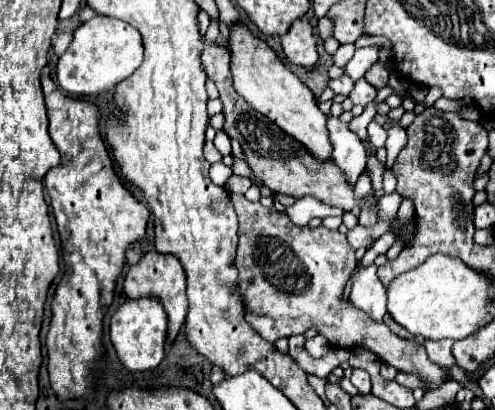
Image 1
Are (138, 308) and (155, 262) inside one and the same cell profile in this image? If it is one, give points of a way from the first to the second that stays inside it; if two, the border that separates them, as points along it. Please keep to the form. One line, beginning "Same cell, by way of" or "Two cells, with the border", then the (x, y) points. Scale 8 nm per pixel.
Two cells, with the border (126, 298), (139, 299), (143, 296), (155, 295), (163, 303), (166, 315), (168, 316), (168, 343)

